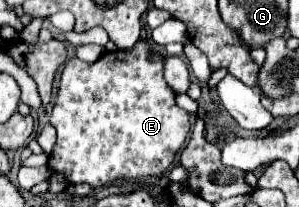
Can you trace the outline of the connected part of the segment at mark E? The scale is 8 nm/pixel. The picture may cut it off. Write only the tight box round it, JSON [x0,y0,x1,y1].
[51,41,191,189]

